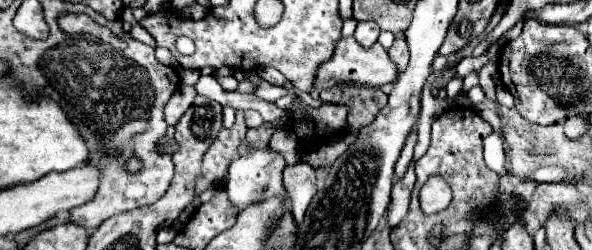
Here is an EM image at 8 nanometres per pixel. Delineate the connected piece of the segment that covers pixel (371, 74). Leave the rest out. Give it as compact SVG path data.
M352 36L340 38L334 50L334 56L320 66L314 88L330 88L334 84L350 82L350 84L368 84L380 88L386 82L394 82L398 78L398 68L394 68L394 62L388 56L388 50L382 48L382 44L374 44L372 48L362 48Z

